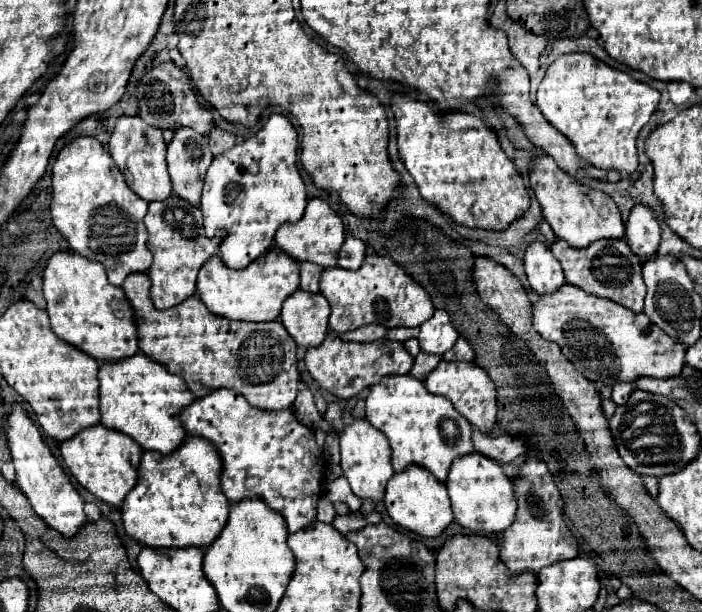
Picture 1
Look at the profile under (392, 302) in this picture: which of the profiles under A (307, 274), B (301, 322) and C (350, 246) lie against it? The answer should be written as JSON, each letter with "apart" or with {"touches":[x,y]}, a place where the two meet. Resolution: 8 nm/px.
{"A":{"touches":[319,280]},"B":{"touches":[329,309]},"C":{"touches":[353,269]}}

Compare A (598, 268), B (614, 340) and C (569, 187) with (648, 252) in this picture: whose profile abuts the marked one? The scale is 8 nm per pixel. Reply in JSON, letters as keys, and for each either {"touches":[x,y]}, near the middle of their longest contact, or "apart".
{"A":{"touches":[631,249]},"B":"apart","C":{"touches":[624,229]}}

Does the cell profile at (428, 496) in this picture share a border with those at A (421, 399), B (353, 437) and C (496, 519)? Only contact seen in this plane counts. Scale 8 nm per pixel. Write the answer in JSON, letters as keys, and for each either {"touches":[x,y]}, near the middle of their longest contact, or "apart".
{"A":{"touches":[424,469]},"B":{"touches":[386,486]},"C":{"touches":[449,502]}}

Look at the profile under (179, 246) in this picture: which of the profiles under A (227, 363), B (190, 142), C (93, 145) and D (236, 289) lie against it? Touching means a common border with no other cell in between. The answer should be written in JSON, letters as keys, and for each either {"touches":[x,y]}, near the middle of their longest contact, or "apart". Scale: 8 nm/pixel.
{"A":{"touches":[152,298]},"B":{"touches":[185,200]},"C":{"touches":[148,237]},"D":{"touches":[200,269]}}

